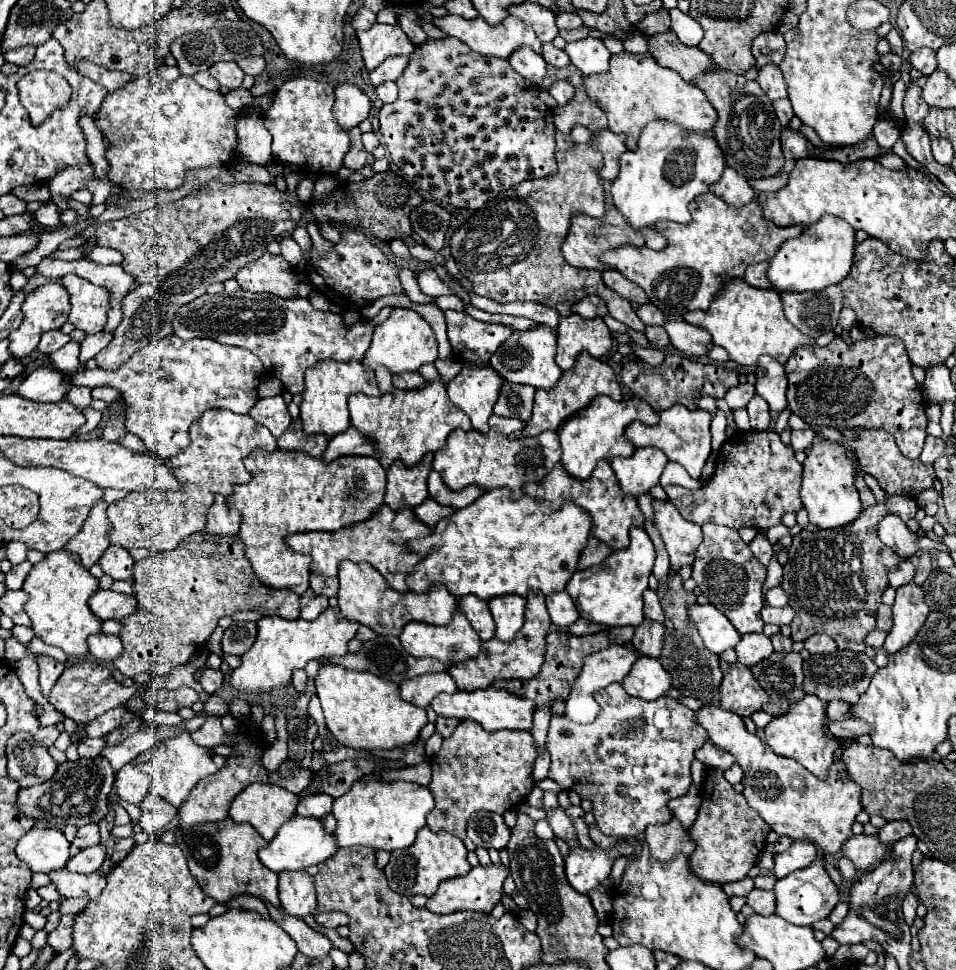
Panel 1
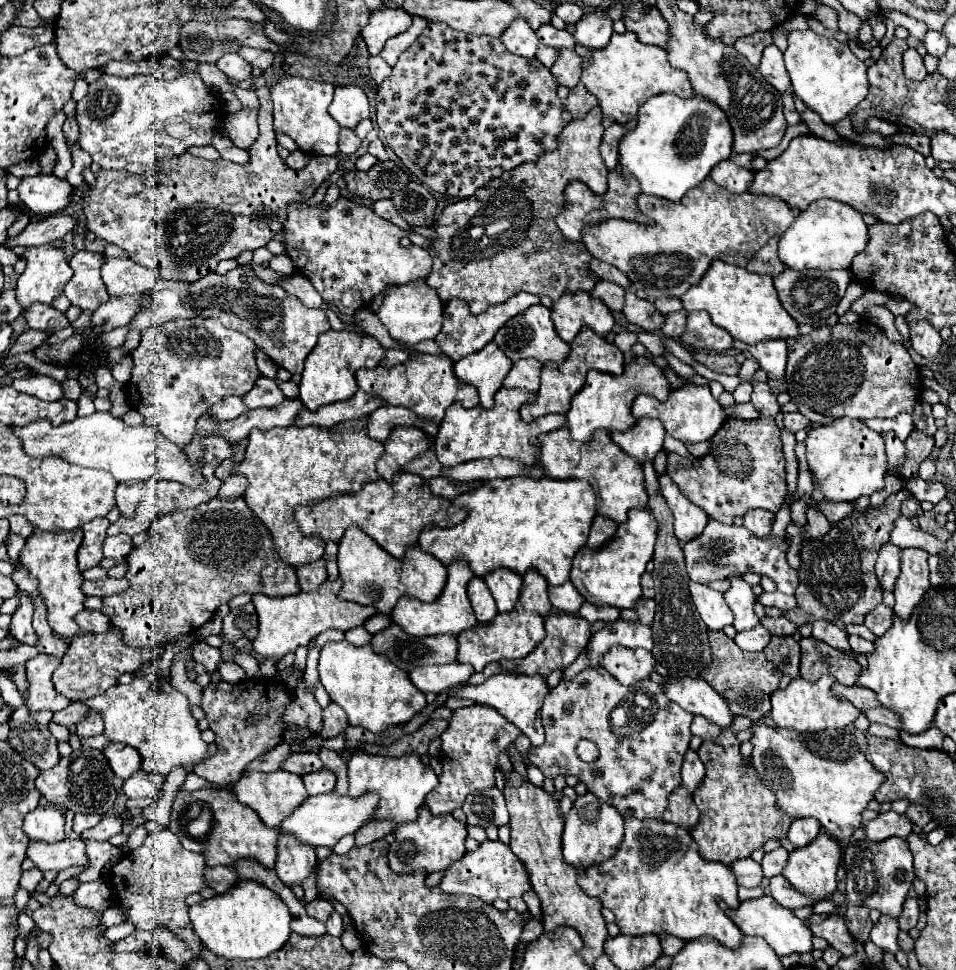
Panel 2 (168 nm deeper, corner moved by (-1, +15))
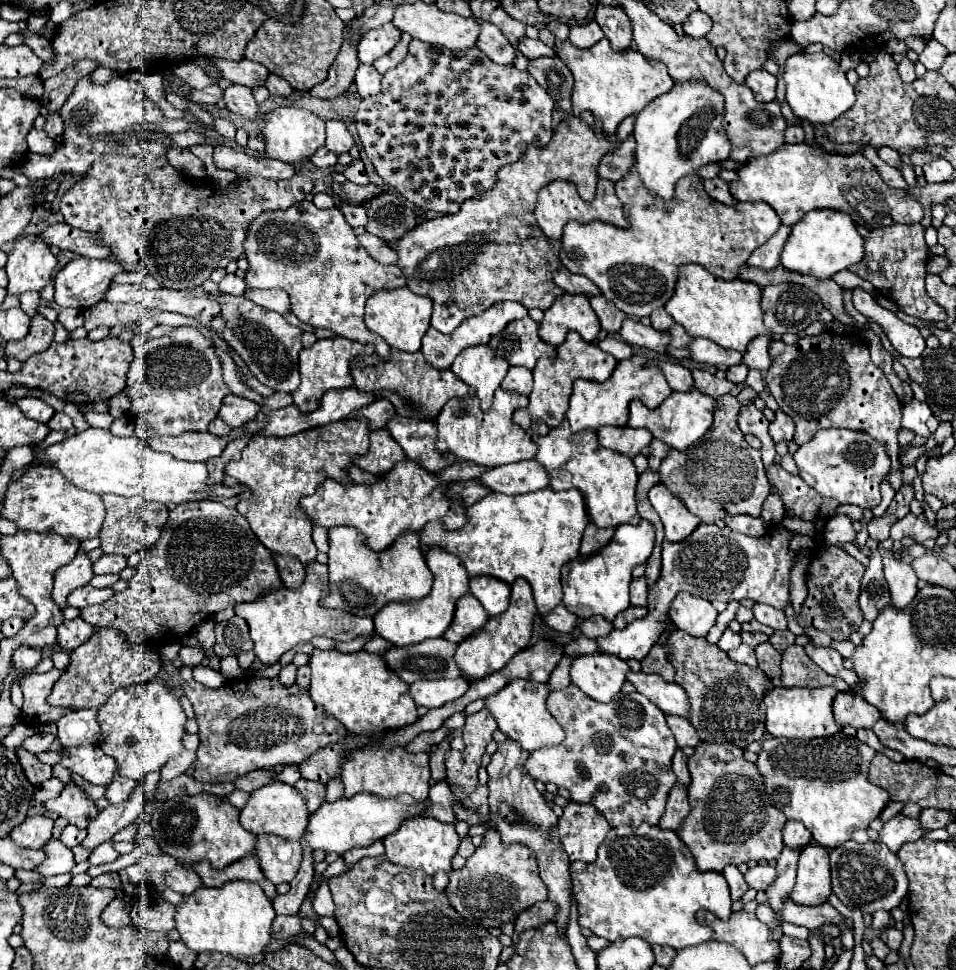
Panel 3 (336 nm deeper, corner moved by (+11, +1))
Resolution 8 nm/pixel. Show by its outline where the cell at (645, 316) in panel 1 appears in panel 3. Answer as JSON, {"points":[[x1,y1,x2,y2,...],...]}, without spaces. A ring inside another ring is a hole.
{"points":[[660,308,660,310,654,310,650,314,650,322,656,330,668,330,674,324,674,318,664,308]]}

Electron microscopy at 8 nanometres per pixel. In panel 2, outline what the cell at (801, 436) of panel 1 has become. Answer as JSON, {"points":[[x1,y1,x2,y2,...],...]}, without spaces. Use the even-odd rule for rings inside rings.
{"points":[[800,412,794,414,784,414,784,428,790,432,798,432,798,430,806,430,810,428,810,420,806,416,802,416]]}

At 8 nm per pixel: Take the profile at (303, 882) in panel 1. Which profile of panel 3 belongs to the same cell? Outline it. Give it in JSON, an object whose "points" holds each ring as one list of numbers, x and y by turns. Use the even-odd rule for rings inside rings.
{"points":[[260,834,256,842,256,856,264,876,274,884,292,882,302,862,300,842,278,838,274,834]]}

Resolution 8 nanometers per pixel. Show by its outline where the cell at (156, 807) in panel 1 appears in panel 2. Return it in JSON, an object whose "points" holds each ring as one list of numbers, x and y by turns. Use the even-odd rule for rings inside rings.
{"points":[[140,770,124,782,122,790,128,798,154,798,154,794,162,792,162,786,164,786,162,776]]}

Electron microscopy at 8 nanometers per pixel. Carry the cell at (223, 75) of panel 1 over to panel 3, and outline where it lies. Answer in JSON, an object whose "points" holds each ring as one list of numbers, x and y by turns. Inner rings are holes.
{"points":[[232,84,230,88,224,90,224,102,226,102,226,108,238,116,242,116,244,120,254,120,256,114,260,112,254,96,252,96,252,90,248,90,246,86,236,86]]}

